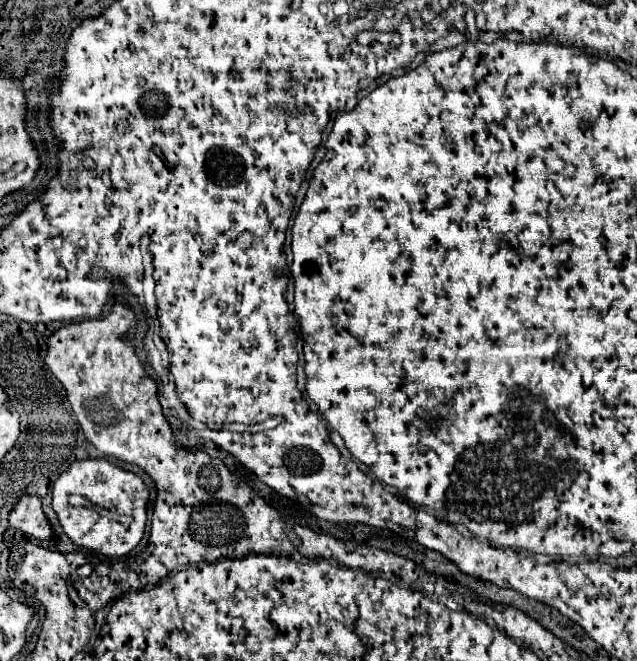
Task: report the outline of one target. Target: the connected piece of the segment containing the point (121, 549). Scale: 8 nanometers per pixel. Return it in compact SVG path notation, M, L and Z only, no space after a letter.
M84 459L70 465L66 473L62 473L54 481L52 489L52 509L58 515L58 521L64 533L80 547L100 553L107 558L123 558L127 556L142 539L148 519L148 497L150 491L146 483L132 471L126 471L106 459Z

